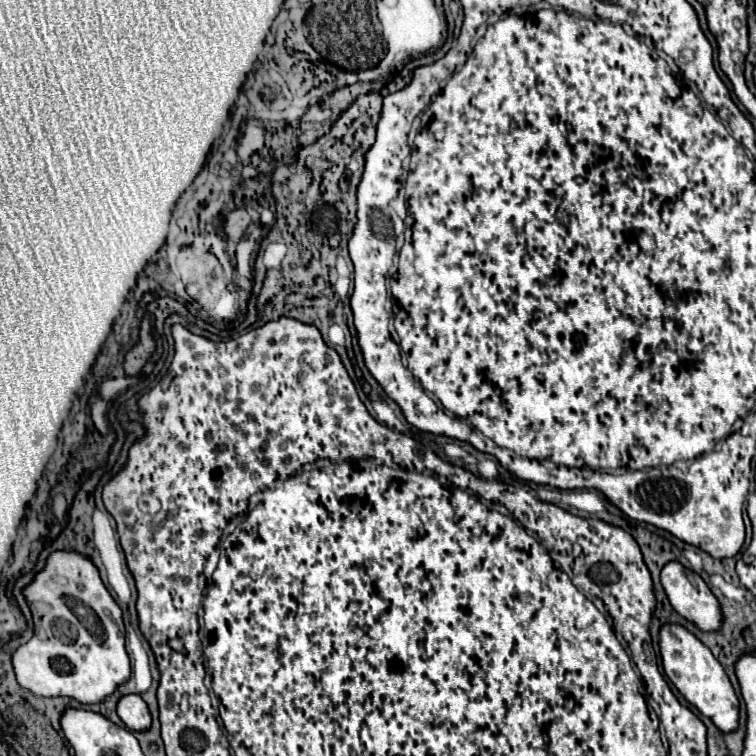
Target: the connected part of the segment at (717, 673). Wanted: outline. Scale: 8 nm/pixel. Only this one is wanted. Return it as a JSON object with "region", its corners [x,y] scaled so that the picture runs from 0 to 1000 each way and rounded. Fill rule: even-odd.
{"region":[[[876,825],[870,836],[870,854],[876,868],[878,892],[886,897],[886,902],[897,910],[897,915],[921,934],[931,947],[937,947],[955,968],[968,968],[976,960],[976,923],[971,918],[971,910],[952,881],[952,876],[942,868],[939,857],[929,852],[915,836],[910,836],[899,825]]]}

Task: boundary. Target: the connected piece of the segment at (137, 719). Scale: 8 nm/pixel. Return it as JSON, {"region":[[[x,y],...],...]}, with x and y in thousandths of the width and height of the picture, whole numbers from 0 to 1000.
{"region":[[[167,918],[156,926],[153,934],[156,947],[172,966],[193,966],[198,963],[198,942],[193,937],[193,929],[183,918]]]}

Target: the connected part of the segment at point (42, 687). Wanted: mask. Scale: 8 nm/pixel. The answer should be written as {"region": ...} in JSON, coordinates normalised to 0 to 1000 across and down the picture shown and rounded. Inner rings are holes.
{"region":[[[71,728],[61,738],[58,751],[45,762],[45,767],[29,778],[32,791],[40,799],[42,820],[45,820],[45,841],[29,852],[16,865],[16,881],[21,889],[21,899],[29,910],[50,918],[50,921],[90,921],[108,931],[135,929],[156,905],[167,902],[172,894],[172,873],[164,857],[164,825],[161,807],[138,775],[130,751],[122,746],[116,735],[98,728]],[[87,794],[101,794],[122,807],[119,820],[108,820]]]}

